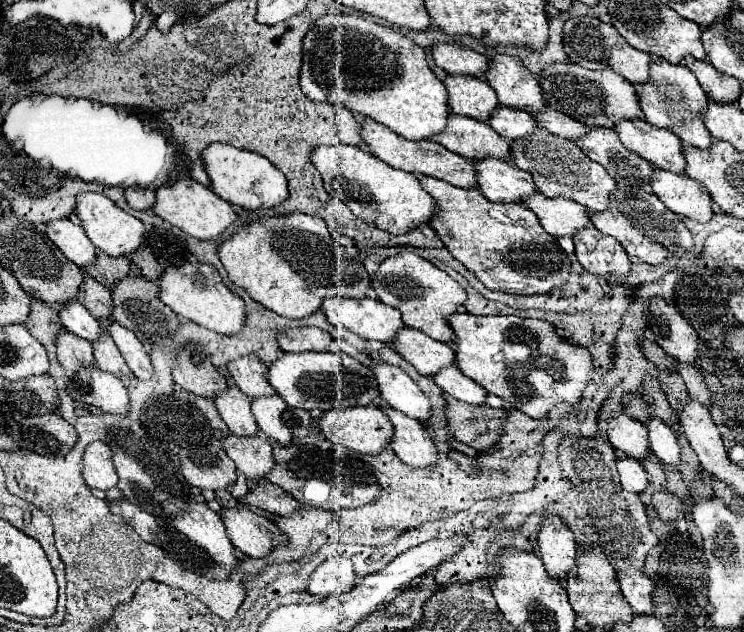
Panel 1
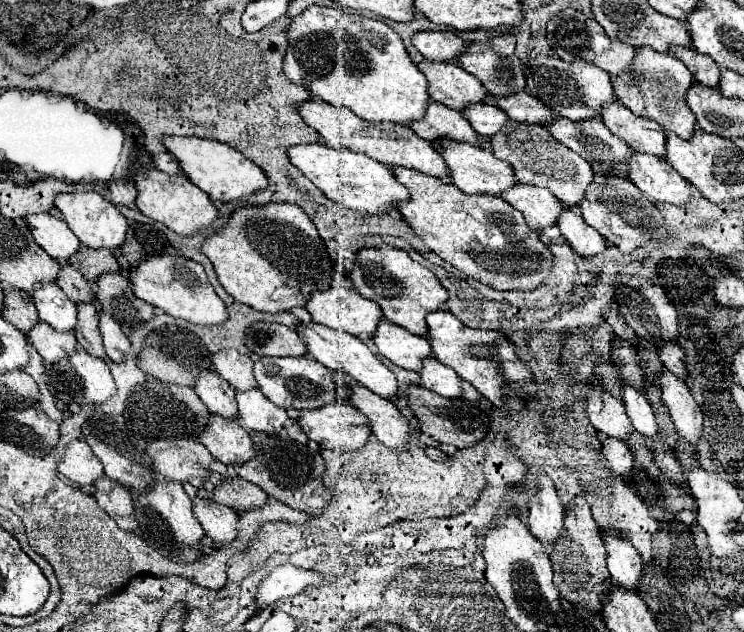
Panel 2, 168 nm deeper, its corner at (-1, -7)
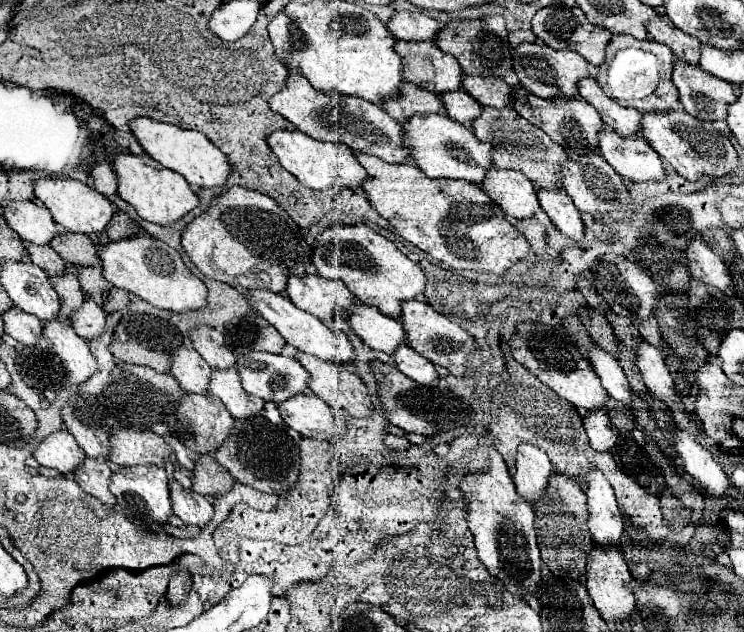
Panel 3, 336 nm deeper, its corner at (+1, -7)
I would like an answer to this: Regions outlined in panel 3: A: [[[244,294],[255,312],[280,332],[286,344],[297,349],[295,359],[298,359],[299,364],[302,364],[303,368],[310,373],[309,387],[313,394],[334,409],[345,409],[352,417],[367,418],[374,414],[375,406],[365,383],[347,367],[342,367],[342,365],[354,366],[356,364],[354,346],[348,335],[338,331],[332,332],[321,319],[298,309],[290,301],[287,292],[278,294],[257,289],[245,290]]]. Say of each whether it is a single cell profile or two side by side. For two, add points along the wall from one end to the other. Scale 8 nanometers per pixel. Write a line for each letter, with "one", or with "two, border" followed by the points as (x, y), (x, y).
A: two, border (298, 352), (308, 352), (323, 360), (331, 360), (341, 365)

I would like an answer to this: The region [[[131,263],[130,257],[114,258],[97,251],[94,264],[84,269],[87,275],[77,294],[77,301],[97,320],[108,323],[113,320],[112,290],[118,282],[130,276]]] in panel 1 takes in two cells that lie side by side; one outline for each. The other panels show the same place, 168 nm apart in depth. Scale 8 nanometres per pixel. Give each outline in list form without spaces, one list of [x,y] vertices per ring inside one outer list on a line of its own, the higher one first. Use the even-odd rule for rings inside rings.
[[[97,251],[94,264],[85,268],[84,272],[95,278],[104,288],[112,291],[118,282],[130,276],[131,263],[130,257],[114,258],[103,251]]]
[[[88,274],[83,284],[81,284],[77,301],[83,304],[97,320],[108,323],[113,320],[112,291],[104,288],[102,284]]]

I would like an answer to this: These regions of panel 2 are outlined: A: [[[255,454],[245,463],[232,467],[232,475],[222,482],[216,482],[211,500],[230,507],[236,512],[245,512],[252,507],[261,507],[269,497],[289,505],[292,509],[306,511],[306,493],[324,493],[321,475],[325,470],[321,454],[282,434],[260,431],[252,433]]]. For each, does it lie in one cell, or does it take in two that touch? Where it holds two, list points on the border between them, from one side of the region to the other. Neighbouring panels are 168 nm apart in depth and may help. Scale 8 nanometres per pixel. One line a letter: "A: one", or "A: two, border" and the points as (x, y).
A: two, border (232, 475), (234, 474), (253, 482), (267, 494), (268, 498)

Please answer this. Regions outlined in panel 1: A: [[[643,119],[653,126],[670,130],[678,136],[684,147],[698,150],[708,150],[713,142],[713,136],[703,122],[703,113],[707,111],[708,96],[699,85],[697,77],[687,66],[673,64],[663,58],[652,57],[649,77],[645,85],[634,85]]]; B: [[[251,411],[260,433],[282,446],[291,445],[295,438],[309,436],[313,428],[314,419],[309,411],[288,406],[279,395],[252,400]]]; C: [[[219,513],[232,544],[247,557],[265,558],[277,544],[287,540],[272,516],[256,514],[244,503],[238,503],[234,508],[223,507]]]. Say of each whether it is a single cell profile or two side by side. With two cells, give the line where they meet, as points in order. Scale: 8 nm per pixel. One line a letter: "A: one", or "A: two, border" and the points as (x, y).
A: one
B: one
C: one

